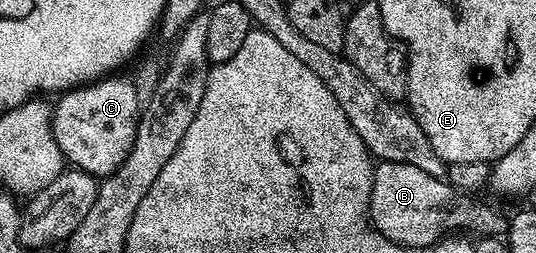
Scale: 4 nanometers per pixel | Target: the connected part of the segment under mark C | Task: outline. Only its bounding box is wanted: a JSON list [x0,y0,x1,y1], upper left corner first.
[50,73,140,177]

